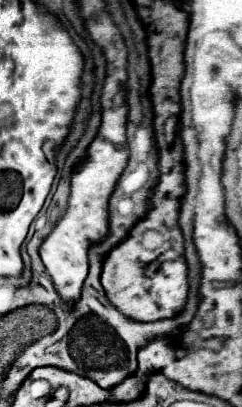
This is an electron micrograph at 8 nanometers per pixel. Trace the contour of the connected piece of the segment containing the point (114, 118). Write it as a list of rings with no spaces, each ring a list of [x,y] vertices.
[[[112,95],[108,103],[102,101],[102,127],[92,145],[88,147],[86,163],[80,167],[78,173],[72,175],[72,193],[68,199],[68,209],[40,247],[40,257],[46,265],[46,271],[50,273],[54,287],[62,297],[64,309],[68,311],[78,303],[84,281],[88,277],[88,249],[96,243],[102,243],[110,233],[110,217],[108,217],[110,195],[114,193],[118,177],[126,169],[130,157],[126,139],[128,105],[114,107],[114,97],[116,95]]]

